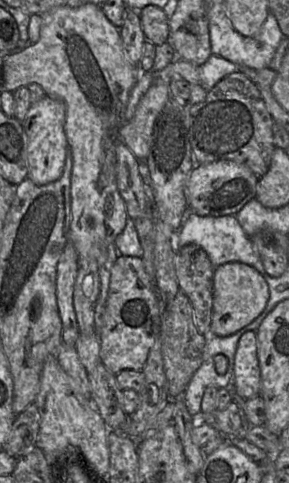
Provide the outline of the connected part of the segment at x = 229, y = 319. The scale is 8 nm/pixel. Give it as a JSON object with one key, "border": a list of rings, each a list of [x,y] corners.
{"border":[[[231,262],[215,268],[213,277],[213,308],[210,330],[218,336],[230,336],[253,322],[266,308],[269,286],[253,267]]]}

